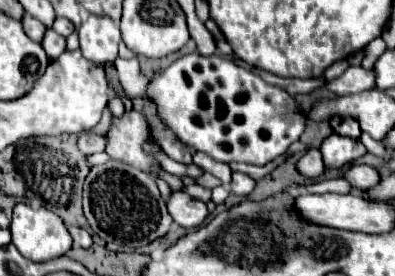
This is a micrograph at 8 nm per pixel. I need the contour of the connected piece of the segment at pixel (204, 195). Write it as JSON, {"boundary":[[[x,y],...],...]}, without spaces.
{"boundary":[[[193,184],[186,186],[183,189],[183,192],[189,194],[191,197],[194,197],[195,199],[199,199],[205,203],[211,200],[211,190],[207,189],[203,186],[200,186],[198,184]]]}

